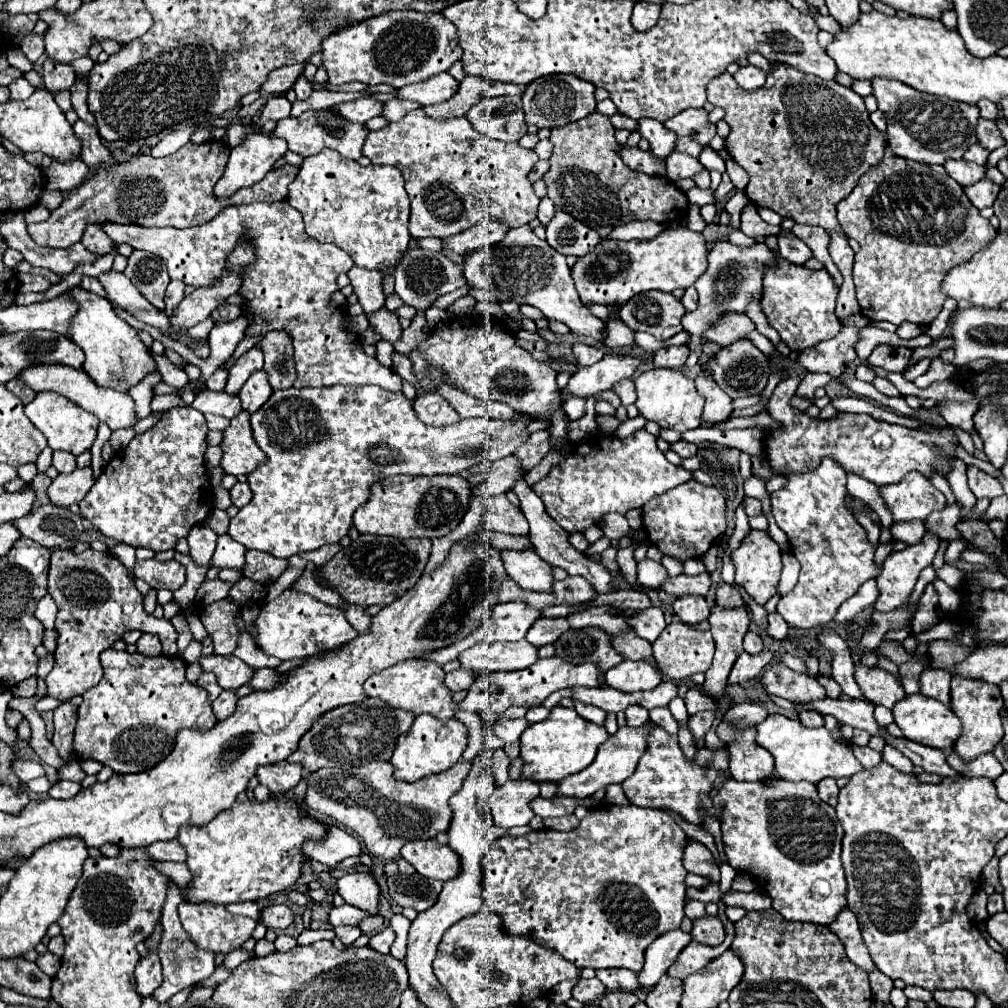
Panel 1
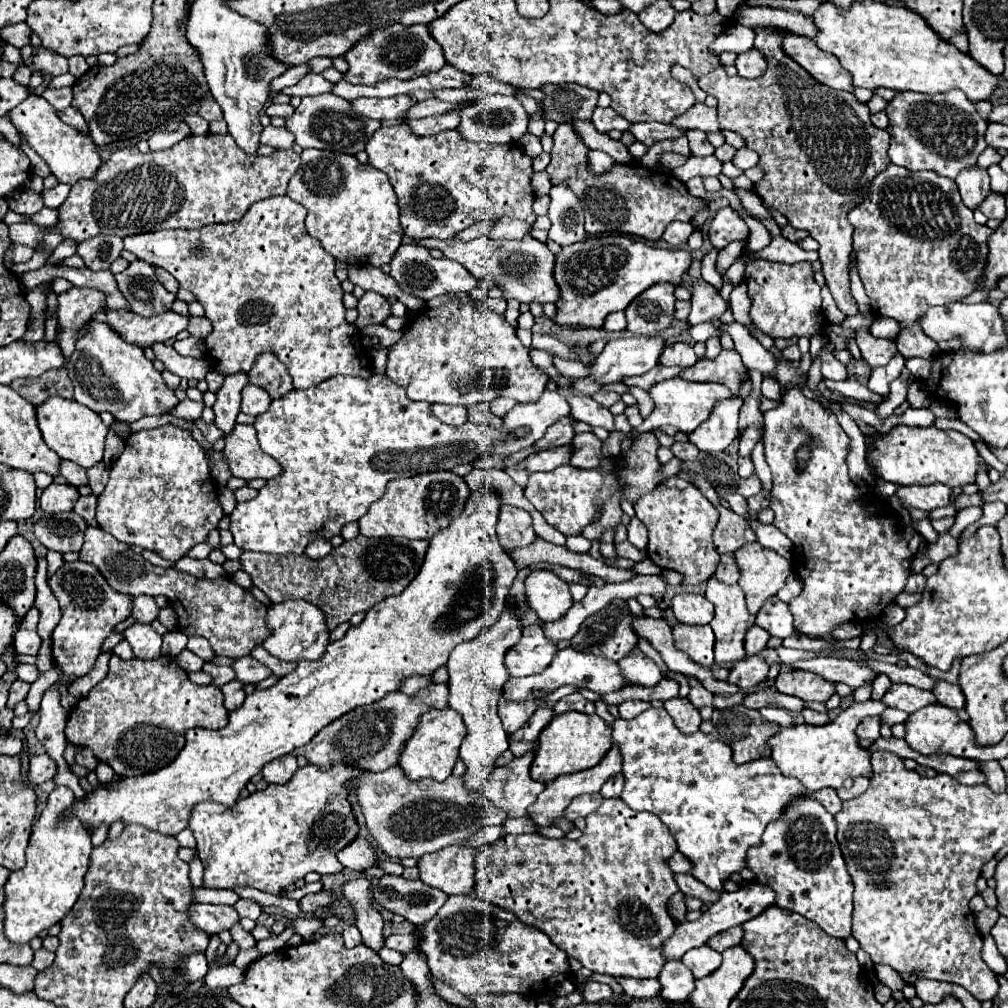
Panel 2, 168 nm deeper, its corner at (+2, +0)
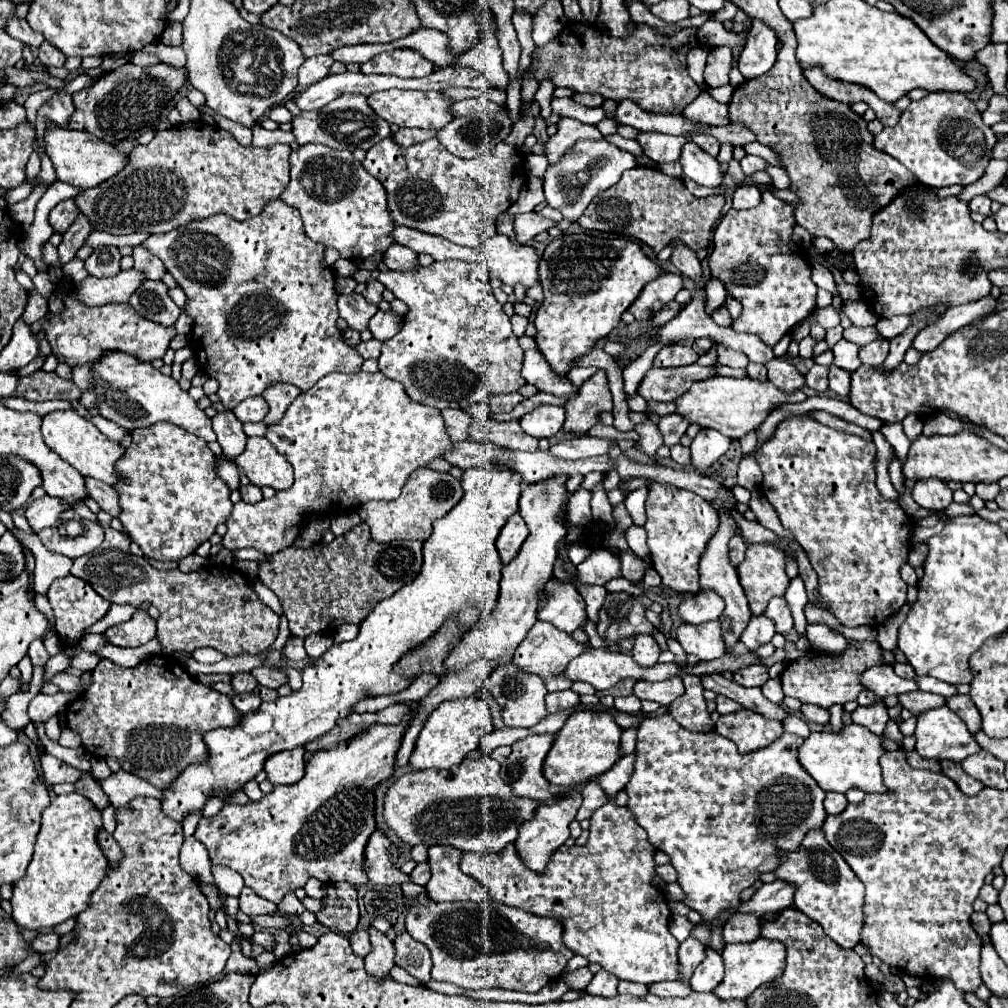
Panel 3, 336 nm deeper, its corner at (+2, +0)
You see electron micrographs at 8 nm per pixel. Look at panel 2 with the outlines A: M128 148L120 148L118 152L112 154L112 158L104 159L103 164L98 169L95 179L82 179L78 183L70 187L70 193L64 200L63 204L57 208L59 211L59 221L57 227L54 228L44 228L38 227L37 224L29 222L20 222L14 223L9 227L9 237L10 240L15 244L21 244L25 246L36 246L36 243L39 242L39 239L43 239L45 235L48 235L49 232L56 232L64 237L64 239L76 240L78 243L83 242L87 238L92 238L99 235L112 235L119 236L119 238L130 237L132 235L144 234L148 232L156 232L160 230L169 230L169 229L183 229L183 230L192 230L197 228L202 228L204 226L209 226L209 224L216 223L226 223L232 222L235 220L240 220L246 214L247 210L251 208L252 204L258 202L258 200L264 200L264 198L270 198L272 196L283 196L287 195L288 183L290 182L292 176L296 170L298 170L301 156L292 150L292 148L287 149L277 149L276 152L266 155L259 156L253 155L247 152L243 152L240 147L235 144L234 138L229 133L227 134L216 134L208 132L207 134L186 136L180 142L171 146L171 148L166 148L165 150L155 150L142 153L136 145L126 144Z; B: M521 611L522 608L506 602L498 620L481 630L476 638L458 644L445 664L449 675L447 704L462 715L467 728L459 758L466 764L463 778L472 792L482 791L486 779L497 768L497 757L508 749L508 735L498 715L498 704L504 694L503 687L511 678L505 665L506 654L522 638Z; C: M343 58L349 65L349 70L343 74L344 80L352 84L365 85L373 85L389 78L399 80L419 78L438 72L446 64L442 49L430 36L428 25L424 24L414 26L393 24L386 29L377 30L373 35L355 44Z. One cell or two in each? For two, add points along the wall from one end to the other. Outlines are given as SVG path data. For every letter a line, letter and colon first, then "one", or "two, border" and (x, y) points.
A: one
B: one
C: one

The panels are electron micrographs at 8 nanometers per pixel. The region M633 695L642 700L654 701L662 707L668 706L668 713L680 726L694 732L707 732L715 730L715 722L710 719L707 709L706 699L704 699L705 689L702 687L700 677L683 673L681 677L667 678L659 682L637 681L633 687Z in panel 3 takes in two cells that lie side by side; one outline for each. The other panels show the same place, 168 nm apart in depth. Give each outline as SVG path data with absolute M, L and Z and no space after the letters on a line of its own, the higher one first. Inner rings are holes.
M683 673L681 675L685 691L682 696L668 706L668 713L680 726L694 732L707 732L715 730L715 722L710 719L710 713L707 709L706 699L704 699L705 689L702 687L700 677L692 674Z
M676 676L659 682L637 681L633 689L633 695L640 701L654 701L667 707L684 694L685 686L682 677Z

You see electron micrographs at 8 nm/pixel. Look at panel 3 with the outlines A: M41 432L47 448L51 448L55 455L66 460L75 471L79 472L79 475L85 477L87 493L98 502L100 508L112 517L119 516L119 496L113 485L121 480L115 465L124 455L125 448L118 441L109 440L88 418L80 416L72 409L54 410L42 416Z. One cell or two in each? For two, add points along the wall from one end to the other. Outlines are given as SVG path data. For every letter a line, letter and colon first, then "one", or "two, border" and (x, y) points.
A: two, border (85, 477), (88, 475), (112, 485)

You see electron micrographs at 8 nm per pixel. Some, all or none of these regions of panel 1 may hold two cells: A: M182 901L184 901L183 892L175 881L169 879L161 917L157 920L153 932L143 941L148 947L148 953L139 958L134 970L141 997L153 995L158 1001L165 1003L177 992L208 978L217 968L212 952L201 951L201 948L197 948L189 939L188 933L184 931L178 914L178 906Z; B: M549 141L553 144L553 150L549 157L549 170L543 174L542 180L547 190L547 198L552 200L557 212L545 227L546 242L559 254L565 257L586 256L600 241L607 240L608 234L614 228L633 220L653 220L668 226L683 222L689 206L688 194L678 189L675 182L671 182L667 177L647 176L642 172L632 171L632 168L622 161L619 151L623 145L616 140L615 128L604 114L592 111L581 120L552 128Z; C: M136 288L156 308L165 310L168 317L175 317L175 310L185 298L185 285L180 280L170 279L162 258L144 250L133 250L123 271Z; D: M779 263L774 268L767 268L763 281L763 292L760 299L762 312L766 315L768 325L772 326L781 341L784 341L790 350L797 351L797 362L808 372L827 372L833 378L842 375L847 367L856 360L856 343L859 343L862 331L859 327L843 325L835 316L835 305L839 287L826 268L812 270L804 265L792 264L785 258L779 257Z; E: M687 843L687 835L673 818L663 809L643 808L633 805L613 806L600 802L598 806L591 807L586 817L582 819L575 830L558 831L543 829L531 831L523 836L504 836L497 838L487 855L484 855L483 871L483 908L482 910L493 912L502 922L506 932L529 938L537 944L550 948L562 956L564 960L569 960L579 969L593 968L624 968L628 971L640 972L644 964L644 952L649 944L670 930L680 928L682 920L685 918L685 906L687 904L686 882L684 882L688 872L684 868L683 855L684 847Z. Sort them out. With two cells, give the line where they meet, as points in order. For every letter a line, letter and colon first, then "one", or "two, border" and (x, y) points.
A: two, border (160, 918), (162, 931), (158, 954), (162, 968), (162, 980), (152, 992), (153, 994)
B: two, border (557, 210), (565, 211), (575, 219), (585, 223), (599, 235), (601, 240)
C: two, border (171, 279), (165, 288), (163, 297), (165, 309)
D: two, border (843, 325), (831, 337), (797, 351)
E: one

